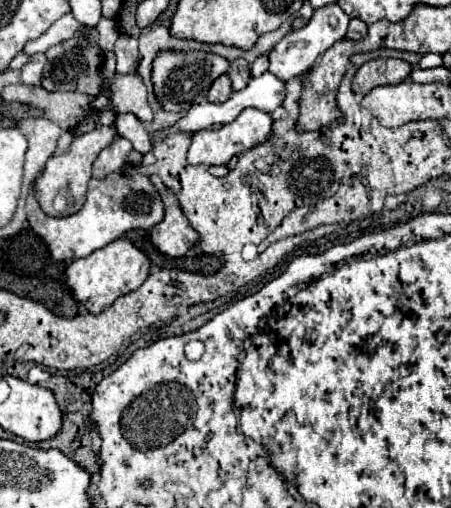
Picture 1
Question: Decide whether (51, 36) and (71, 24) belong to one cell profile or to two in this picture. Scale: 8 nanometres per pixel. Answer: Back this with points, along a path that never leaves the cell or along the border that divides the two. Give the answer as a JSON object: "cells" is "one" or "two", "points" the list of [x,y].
{"cells":"one","points":[[62,31]]}

